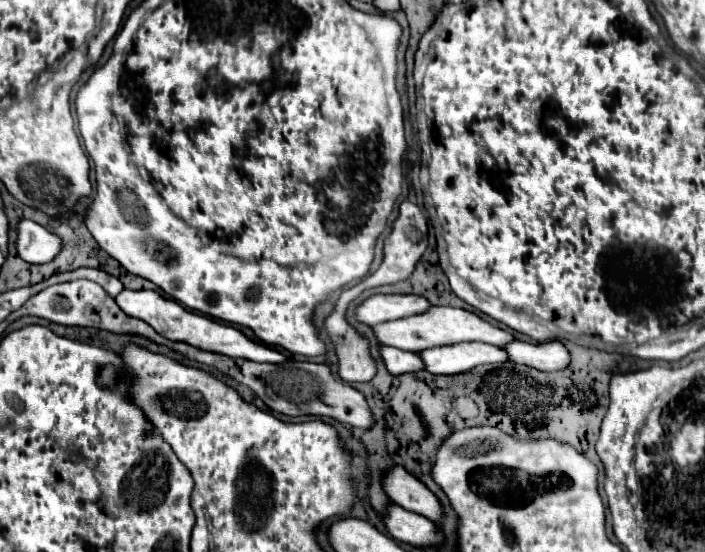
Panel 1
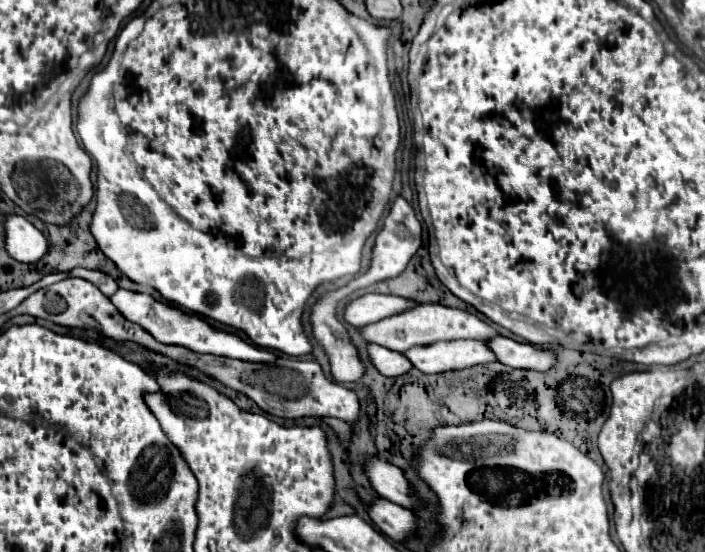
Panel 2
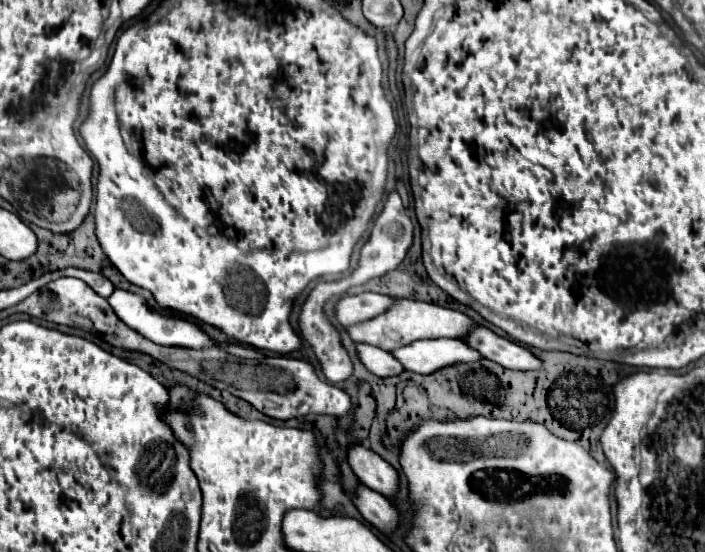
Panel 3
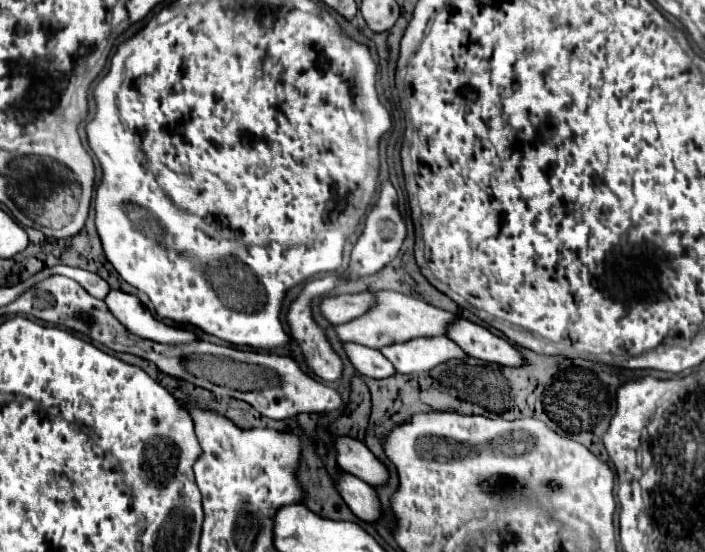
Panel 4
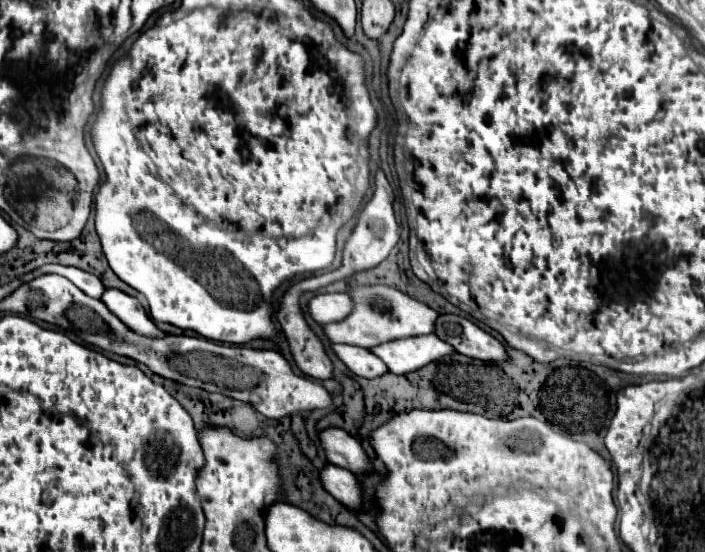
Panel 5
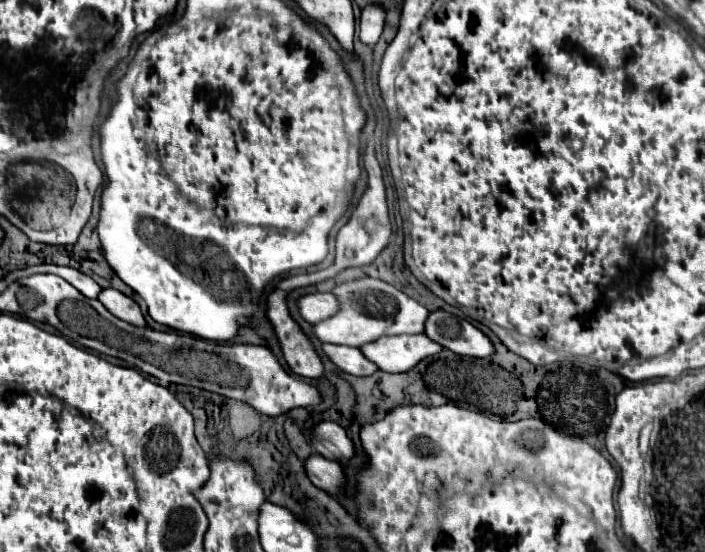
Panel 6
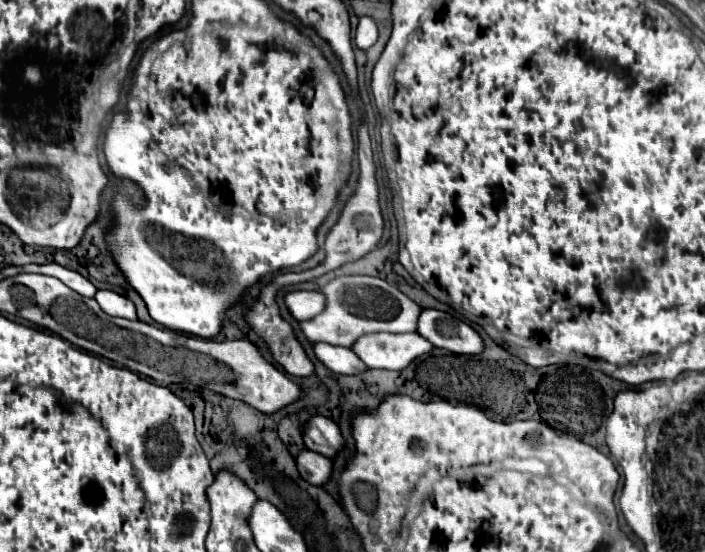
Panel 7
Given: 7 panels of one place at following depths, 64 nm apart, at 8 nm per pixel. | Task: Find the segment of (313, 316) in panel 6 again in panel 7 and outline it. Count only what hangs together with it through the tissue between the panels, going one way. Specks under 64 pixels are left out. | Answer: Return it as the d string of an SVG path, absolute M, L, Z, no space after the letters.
M292 290L284 296L284 304L292 318L296 320L310 320L324 308L324 296L320 292L308 290Z

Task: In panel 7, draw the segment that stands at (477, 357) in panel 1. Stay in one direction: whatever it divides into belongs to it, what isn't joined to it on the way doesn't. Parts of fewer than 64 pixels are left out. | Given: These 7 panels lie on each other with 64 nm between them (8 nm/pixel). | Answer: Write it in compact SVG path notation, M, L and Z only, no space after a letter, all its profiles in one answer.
M376 332L372 336L362 336L352 346L352 352L360 356L360 360L368 368L384 368L384 370L402 370L414 358L428 354L434 346L418 334L390 334Z

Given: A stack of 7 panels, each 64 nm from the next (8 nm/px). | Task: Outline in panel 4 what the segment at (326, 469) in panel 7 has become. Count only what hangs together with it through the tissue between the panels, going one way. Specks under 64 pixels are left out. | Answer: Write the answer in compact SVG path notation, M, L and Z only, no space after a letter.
M340 472L336 480L336 490L358 518L372 522L380 516L380 504L376 492L360 478L348 472Z

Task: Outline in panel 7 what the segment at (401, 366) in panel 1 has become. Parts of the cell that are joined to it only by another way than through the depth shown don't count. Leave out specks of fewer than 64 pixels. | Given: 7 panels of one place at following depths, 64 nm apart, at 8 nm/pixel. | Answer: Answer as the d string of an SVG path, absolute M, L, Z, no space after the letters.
M314 344L312 350L316 358L334 374L356 374L366 370L362 360L350 348L332 346L332 344Z

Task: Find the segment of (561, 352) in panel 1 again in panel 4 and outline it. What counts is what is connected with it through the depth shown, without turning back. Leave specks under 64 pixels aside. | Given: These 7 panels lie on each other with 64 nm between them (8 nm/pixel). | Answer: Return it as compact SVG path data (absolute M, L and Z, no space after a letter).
M456 318L452 322L452 328L448 328L446 332L446 338L454 340L454 344L458 344L472 358L502 364L502 366L524 364L524 358L508 340L492 334L490 330L466 318Z

